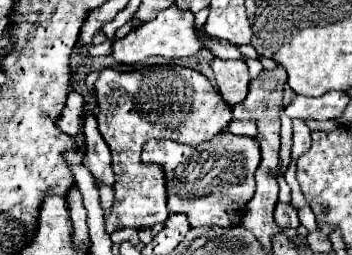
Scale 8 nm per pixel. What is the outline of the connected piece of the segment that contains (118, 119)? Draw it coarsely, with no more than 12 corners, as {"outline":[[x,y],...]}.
{"outline":[[182,66],[96,82],[116,178],[108,234],[166,222],[144,142],[200,146],[228,126],[204,74]]}

